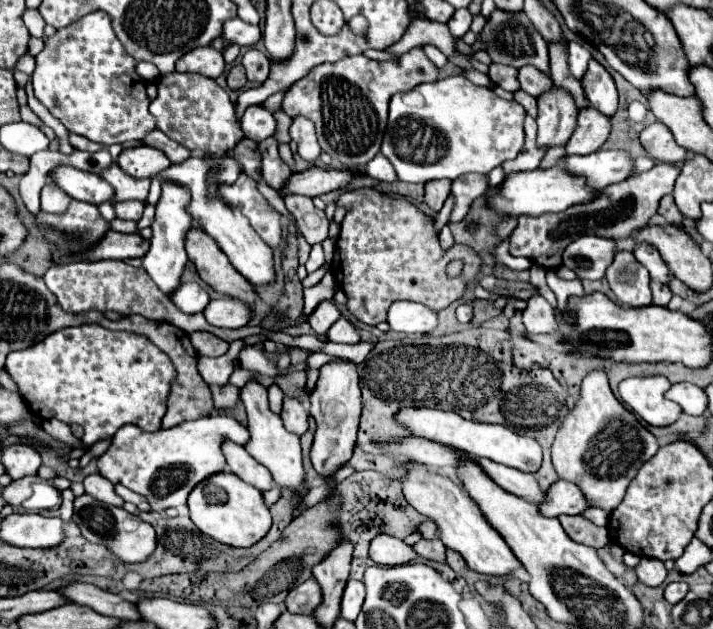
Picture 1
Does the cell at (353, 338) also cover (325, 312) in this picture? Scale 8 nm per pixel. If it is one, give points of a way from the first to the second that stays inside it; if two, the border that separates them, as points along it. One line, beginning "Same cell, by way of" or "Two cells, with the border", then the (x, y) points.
Two cells, with the border (328, 341), (328, 333), (331, 329), (331, 326), (333, 326), (333, 324), (336, 324), (337, 320), (339, 320), (339, 318), (341, 317)

